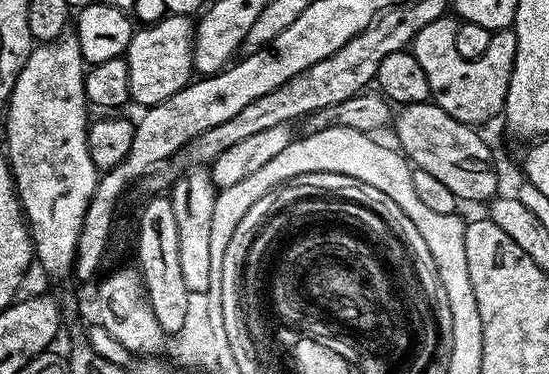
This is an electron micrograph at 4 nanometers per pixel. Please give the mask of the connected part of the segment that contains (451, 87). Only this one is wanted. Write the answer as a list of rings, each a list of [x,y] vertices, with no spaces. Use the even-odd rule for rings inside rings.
[[[453,17],[432,20],[413,38],[412,53],[416,60],[420,60],[424,76],[428,76],[432,101],[444,108],[448,116],[478,128],[481,127],[481,122],[486,122],[497,114],[499,117],[505,111],[508,80],[512,76],[516,56],[516,36],[510,28],[493,31],[488,52],[476,60],[464,60],[464,56],[456,52],[457,31],[458,22]]]

